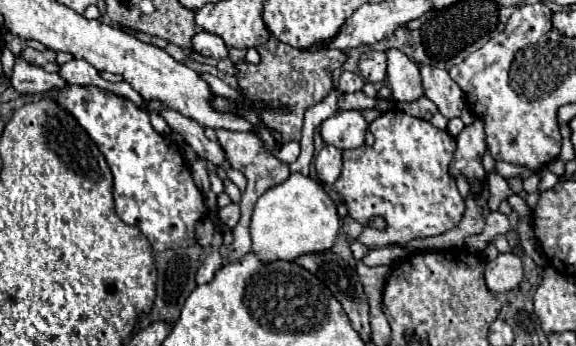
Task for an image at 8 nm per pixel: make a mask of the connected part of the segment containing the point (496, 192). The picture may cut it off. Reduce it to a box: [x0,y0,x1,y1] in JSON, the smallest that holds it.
[487,172,514,212]

